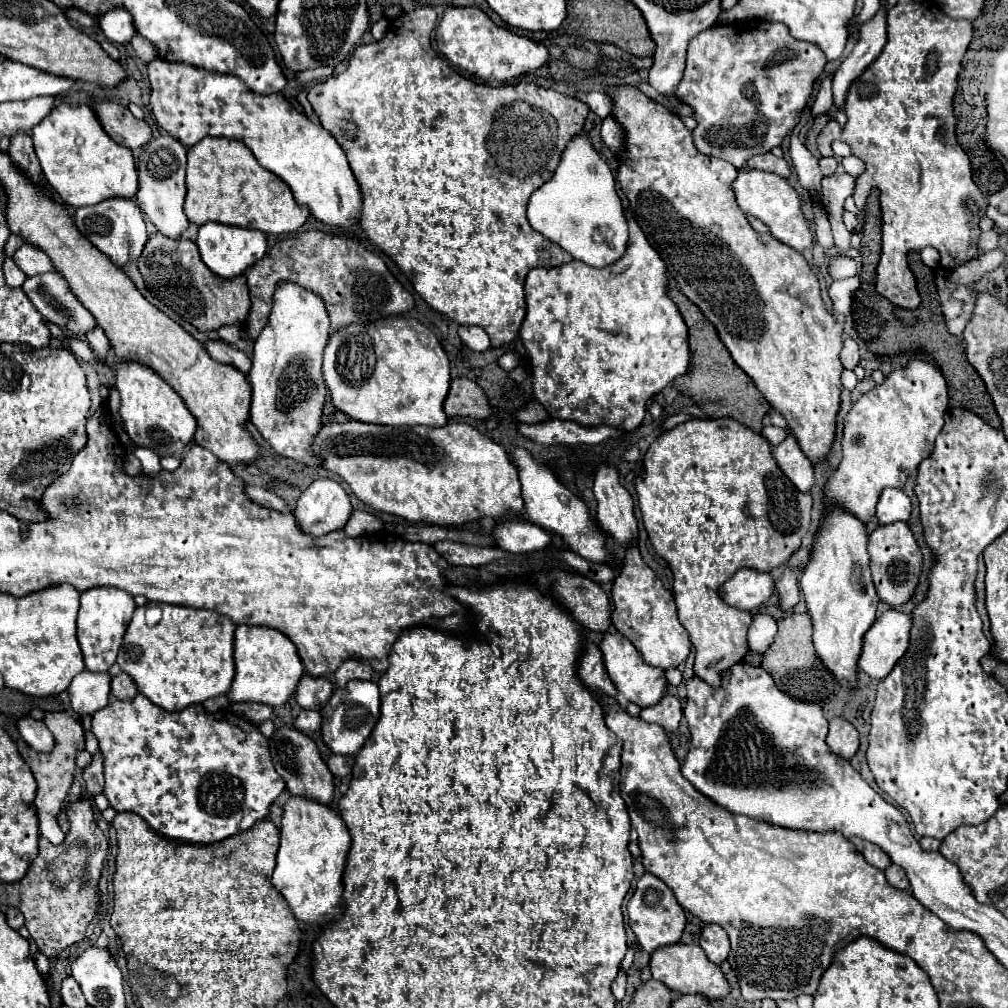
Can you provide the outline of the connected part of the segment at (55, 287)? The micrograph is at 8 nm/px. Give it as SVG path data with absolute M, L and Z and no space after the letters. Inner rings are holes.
M58 273L26 277L22 289L26 289L34 307L66 335L86 335L96 325L92 313L76 299L64 277Z

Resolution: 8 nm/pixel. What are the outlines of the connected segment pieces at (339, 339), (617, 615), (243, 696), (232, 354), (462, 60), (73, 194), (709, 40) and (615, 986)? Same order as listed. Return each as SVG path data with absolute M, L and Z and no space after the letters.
M390 315L372 325L346 325L330 335L324 353L324 381L330 389L332 403L350 419L378 425L428 425L442 427L448 417L442 411L450 387L450 361L436 335L420 321L404 315Z
M638 545L626 549L626 567L622 567L620 575L612 585L612 601L612 621L616 629L636 645L648 665L670 669L678 667L688 657L692 645L688 639L688 631L678 619L676 601L672 593L664 589L662 581L654 575L654 571L642 561Z
M254 625L236 627L234 663L236 663L236 675L234 675L230 691L226 695L204 701L202 705L206 707L206 711L226 709L230 703L242 703L242 701L262 703L270 707L284 705L288 697L294 693L296 683L304 675L304 665L294 643L280 631L268 629L268 627L254 627Z
M204 341L202 345L212 359L216 359L220 363L226 363L226 365L232 365L232 367L240 369L242 373L250 371L250 359L240 349L228 345L224 341Z
M450 7L444 11L442 21L436 27L436 43L442 55L456 67L480 77L482 81L510 81L514 77L536 71L550 61L550 49L524 35L516 35L498 27L478 7Z
M60 103L32 129L34 149L52 189L70 207L96 205L108 197L134 197L138 175L132 151L114 143L88 105Z
M738 21L732 25L710 27L702 35L694 37L688 47L688 61L682 85L678 87L678 99L696 111L698 125L692 135L698 151L742 169L750 157L764 155L772 147L778 147L798 123L800 111L806 107L812 95L812 85L822 75L824 65L826 59L822 59L818 47L794 39L782 23Z
M620 969L618 977L612 983L612 993L616 995L616 999L622 999L626 995L626 971Z

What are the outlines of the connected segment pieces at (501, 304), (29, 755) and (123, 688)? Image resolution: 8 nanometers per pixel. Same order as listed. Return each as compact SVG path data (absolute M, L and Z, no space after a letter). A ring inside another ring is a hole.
M420 7L412 13L402 13L400 17L396 17L396 21L392 19L382 41L374 41L370 45L356 47L356 51L350 57L348 69L344 73L340 73L338 77L332 77L322 83L314 83L308 91L308 101L314 107L314 113L320 117L322 127L346 151L348 163L356 175L356 181L360 183L362 197L364 197L360 225L362 225L362 231L366 233L366 237L398 263L400 271L410 279L414 289L424 297L424 301L432 309L444 313L448 319L452 319L460 325L482 327L488 333L492 347L502 347L518 337L518 331L526 317L526 303L524 303L526 273L534 267L554 267L554 265L564 265L564 263L572 261L572 257L566 251L562 251L556 243L544 239L530 227L530 223L526 219L526 203L528 203L530 193L534 189L538 189L542 183L546 183L546 179L554 173L568 139L582 129L584 119L588 115L588 107L578 99L566 97L554 89L536 87L534 83L520 83L520 85L512 85L512 87L488 87L488 85L464 79L430 47L432 25L436 25L436 11L432 7ZM342 123L358 123L360 135L356 135L356 139L342 139L342 135L338 135L338 125L342 125ZM526 159L534 159L532 165L536 165L536 167L528 169L528 173L524 173L526 175L524 179L514 177L516 171L526 163Z
M60 711L60 713L46 713L44 717L46 727L50 729L50 733L54 735L54 751L50 753L36 753L30 749L20 749L20 755L24 757L24 761L30 765L34 779L38 783L38 791L36 791L36 813L38 813L38 821L40 821L40 835L46 837L50 843L60 845L64 841L64 833L60 831L58 823L56 823L56 815L70 791L72 779L74 779L74 757L80 749L84 749L84 729L80 725L80 721L76 717L70 717L68 713Z
M126 673L116 675L116 677L112 679L110 687L112 687L112 695L114 695L116 699L120 699L120 701L130 701L130 699L134 699L136 693L138 693L134 681L132 681L130 675L126 675Z

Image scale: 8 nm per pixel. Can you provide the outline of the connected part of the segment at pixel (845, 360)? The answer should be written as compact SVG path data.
M846 339L842 353L840 353L840 361L846 369L854 369L860 363L860 355L858 355L858 343L854 339Z

